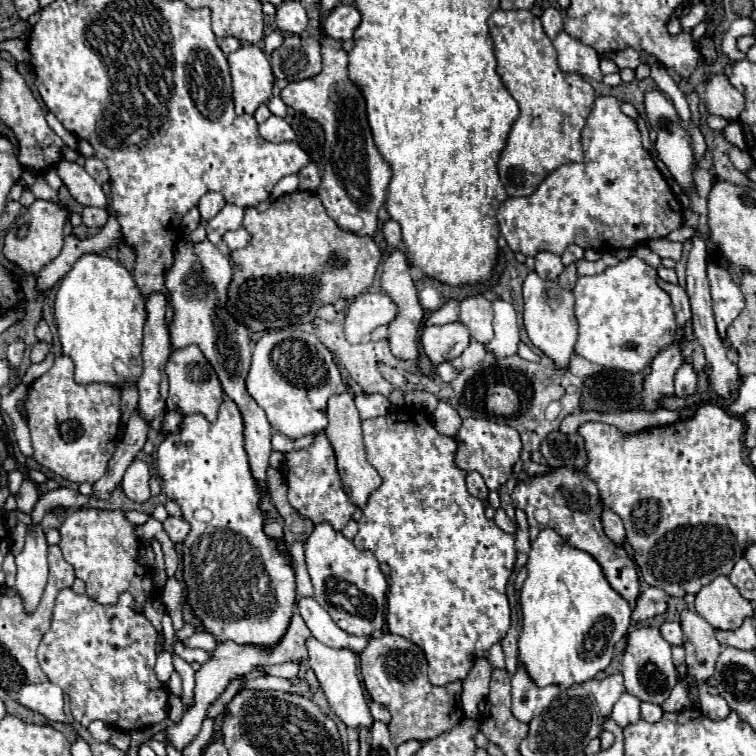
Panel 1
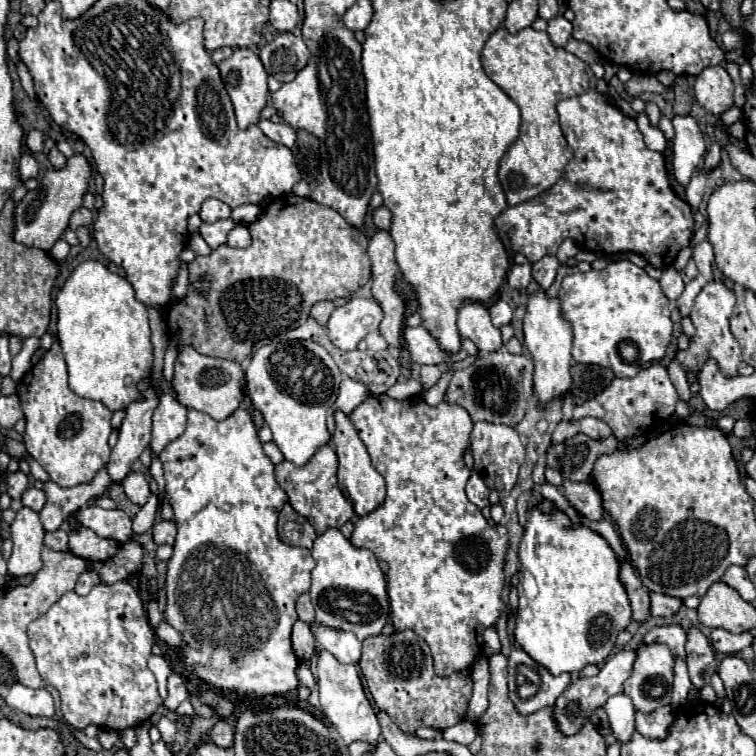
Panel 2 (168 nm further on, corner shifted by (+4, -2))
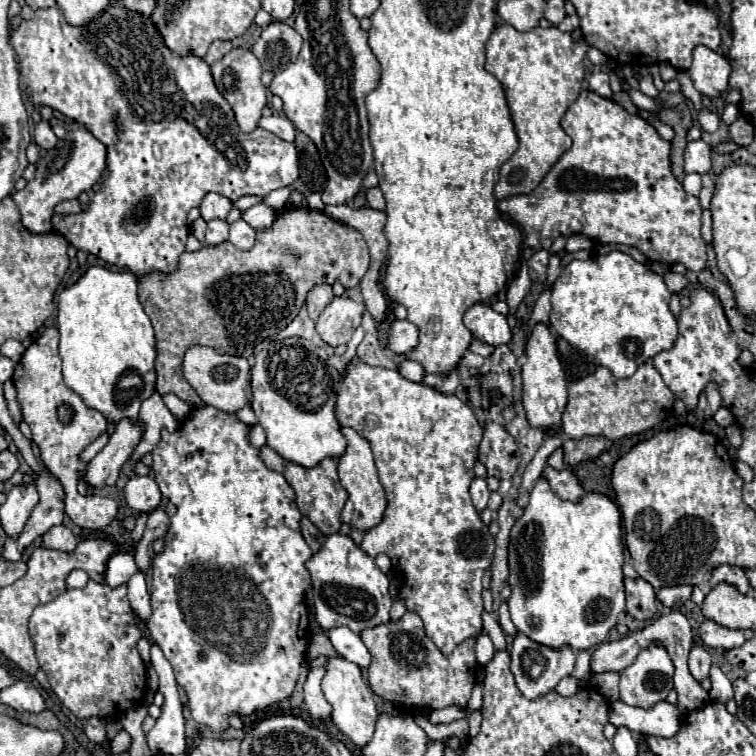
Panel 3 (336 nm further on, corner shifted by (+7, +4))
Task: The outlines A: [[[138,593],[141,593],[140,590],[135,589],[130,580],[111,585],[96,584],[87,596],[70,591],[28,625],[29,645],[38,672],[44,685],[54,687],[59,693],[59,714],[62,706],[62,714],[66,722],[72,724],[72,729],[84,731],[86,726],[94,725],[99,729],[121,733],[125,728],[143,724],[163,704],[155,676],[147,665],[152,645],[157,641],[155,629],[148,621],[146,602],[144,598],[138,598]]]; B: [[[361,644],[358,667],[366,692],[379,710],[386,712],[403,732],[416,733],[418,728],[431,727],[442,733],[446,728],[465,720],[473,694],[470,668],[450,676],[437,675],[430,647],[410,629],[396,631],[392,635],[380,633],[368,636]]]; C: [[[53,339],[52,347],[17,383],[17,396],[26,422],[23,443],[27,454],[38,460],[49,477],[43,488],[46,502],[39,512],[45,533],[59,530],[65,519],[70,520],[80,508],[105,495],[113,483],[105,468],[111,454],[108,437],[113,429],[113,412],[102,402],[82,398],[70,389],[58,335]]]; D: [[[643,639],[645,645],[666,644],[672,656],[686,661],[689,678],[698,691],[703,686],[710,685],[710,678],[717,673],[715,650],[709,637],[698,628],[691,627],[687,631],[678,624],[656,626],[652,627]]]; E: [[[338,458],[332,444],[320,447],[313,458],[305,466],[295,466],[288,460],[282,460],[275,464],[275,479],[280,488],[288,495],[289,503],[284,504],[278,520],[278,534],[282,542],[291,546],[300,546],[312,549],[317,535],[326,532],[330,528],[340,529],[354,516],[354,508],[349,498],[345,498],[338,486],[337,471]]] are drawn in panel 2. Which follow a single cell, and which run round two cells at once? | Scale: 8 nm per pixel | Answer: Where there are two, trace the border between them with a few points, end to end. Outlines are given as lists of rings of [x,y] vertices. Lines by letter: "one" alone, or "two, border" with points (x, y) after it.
A: one
B: one
C: two, border (104, 467), (90, 481), (78, 485), (63, 486), (51, 479), (49, 480)
D: two, border (687, 631), (684, 645), (686, 660)
E: two, border (288, 503), (314, 528), (317, 534)

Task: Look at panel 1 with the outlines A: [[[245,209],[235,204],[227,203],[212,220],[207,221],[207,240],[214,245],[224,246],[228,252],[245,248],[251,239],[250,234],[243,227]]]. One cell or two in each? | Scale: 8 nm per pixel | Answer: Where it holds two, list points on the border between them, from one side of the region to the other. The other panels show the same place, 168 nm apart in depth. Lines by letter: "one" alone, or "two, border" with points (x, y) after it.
A: two, border (242, 227), (227, 231), (221, 237), (222, 243)

